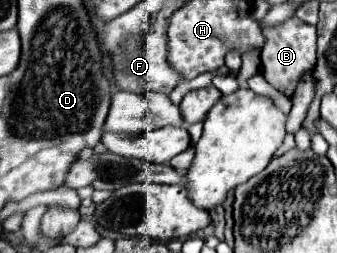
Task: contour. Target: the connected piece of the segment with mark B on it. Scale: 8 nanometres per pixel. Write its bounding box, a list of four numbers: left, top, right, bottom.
[261,18,317,100]

